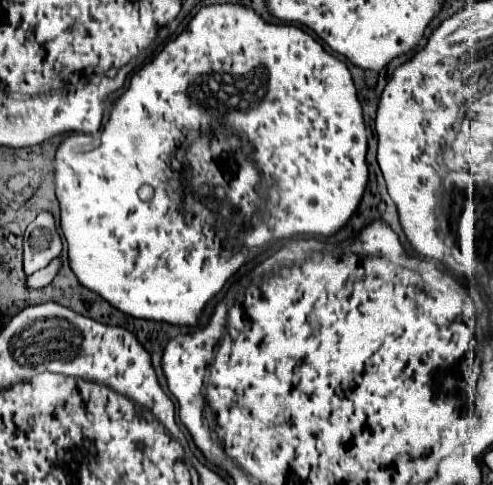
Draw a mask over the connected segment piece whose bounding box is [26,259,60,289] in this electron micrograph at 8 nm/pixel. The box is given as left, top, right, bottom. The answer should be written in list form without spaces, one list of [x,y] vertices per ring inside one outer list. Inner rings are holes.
[[[54,259],[48,267],[36,271],[34,275],[30,275],[28,281],[26,281],[26,287],[28,289],[42,289],[42,287],[46,287],[54,279],[54,275],[56,275],[58,269],[60,269],[60,259]]]

